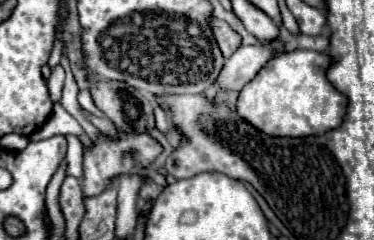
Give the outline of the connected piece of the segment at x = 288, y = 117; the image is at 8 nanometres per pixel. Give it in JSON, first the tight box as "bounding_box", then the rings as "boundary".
{"bounding_box":[238,50,348,136],"boundary":[[[292,50],[266,64],[258,76],[246,84],[238,98],[238,116],[266,132],[268,136],[320,136],[342,124],[348,98],[326,78],[332,58],[326,52]]]}

